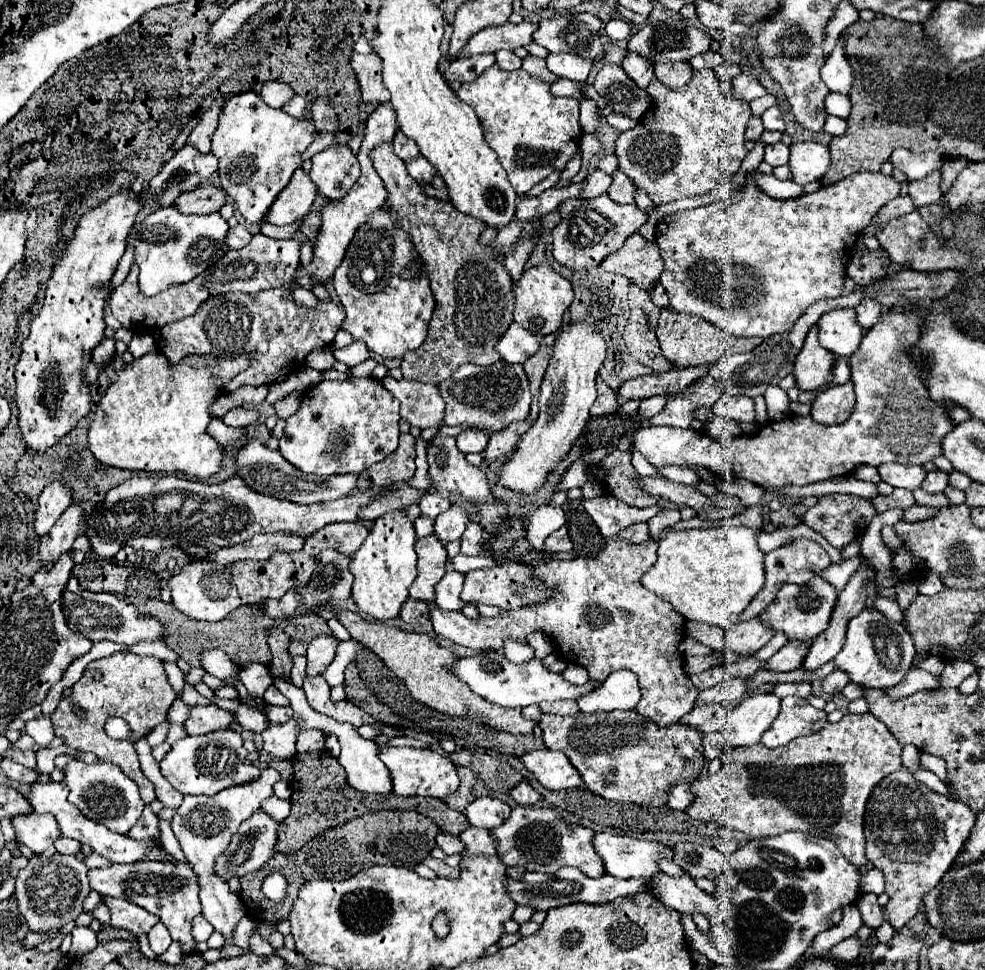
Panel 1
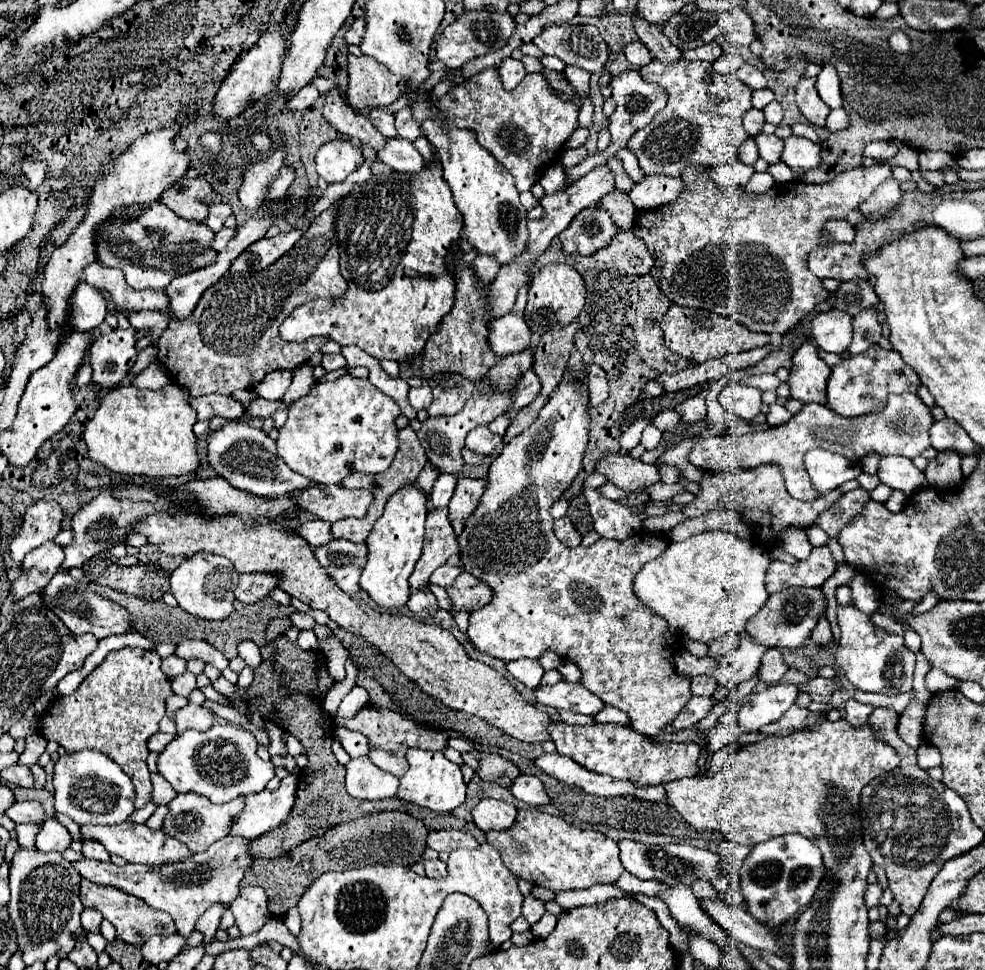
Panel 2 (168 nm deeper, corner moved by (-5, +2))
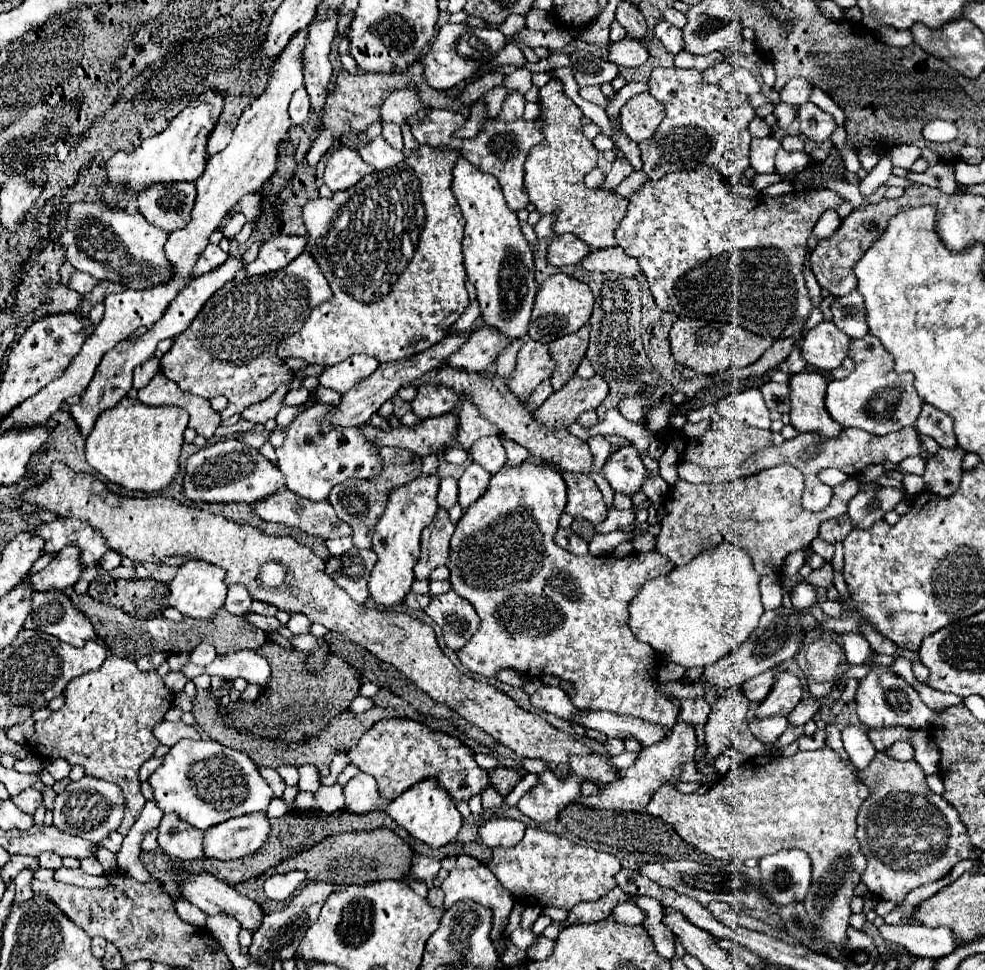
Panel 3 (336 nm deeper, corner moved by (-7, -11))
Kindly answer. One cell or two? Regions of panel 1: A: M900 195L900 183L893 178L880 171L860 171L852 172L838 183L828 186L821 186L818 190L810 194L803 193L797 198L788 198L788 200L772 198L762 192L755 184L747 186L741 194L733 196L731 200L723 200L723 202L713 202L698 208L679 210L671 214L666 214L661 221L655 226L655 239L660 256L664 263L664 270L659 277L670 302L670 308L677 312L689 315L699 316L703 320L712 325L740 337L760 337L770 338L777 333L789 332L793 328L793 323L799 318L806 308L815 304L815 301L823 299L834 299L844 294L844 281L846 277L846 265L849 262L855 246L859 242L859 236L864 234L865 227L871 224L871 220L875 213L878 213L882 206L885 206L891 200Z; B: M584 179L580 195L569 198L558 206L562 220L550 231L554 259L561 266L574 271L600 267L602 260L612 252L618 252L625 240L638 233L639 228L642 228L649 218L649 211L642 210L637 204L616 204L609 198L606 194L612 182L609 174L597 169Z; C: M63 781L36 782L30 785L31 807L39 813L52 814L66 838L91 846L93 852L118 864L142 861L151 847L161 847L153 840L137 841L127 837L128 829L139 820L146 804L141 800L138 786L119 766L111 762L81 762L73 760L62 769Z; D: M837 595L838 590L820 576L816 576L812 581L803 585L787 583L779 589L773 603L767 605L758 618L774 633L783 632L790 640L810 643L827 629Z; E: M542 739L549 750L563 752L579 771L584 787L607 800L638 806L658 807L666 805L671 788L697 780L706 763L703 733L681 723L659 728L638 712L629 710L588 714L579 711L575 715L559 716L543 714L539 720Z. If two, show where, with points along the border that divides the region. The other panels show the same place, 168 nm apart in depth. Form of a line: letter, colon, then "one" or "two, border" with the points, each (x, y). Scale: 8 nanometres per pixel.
A: one
B: two, border (605, 193), (601, 193), (591, 199), (584, 199), (578, 196)
C: two, border (62, 782), (67, 789), (66, 799), (88, 819), (125, 835)
D: one
E: one

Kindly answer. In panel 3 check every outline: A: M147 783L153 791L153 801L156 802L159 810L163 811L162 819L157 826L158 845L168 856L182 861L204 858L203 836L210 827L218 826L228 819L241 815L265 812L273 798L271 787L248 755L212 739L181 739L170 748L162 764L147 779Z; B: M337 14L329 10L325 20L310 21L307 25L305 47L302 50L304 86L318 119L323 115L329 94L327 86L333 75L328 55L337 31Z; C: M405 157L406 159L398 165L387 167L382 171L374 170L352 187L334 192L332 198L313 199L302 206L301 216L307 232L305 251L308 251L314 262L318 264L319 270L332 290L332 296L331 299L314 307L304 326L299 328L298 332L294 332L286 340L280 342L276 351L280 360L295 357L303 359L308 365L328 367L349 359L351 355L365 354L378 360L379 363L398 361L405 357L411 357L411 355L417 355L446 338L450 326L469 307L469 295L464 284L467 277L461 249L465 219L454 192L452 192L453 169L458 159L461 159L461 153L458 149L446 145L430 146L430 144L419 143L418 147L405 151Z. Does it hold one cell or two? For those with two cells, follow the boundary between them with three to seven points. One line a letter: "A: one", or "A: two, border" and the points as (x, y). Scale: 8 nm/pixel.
A: two, border (163, 814), (173, 813), (182, 821), (205, 831)
B: one
C: one

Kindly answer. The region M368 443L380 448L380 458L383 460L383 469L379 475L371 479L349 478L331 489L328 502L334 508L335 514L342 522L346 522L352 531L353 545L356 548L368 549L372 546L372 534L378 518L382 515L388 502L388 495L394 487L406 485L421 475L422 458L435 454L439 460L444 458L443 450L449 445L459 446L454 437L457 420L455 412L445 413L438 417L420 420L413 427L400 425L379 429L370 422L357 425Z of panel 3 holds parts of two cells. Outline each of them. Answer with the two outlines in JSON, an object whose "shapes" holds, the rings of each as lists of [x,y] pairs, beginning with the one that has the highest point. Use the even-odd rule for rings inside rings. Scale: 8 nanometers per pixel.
{"shapes":[[[[454,411],[420,420],[413,427],[390,426],[385,430],[371,425],[370,422],[357,426],[365,440],[376,447],[407,449],[423,458],[426,455],[435,454],[439,460],[442,460],[444,458],[443,450],[446,447],[449,445],[459,446],[453,433],[457,428]]],[[[381,447],[379,452],[383,460],[383,469],[371,479],[349,478],[331,489],[328,502],[342,522],[346,522],[352,531],[353,545],[356,548],[368,549],[372,546],[372,534],[378,518],[382,515],[388,502],[388,495],[394,487],[406,485],[421,475],[422,458],[413,451],[394,447]]]]}

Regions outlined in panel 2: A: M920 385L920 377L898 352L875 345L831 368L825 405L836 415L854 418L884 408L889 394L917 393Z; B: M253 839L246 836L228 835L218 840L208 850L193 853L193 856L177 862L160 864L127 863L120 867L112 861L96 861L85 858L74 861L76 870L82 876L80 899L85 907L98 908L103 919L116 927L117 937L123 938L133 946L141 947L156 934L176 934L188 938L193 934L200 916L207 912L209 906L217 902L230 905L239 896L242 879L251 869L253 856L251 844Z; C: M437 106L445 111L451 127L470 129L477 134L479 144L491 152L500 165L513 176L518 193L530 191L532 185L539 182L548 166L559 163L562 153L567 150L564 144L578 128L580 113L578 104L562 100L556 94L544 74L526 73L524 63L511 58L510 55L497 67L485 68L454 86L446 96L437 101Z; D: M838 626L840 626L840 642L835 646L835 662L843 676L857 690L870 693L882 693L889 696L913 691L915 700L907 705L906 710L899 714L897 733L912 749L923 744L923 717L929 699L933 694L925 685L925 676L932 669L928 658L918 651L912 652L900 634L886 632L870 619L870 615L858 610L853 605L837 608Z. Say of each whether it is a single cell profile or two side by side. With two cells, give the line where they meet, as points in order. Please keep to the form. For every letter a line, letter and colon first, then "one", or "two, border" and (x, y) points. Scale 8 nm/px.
A: one
B: two, border (83, 879), (111, 885), (136, 895), (154, 909), (163, 910), (171, 918), (177, 932)
C: two, border (497, 67), (499, 78), (508, 89), (514, 87), (526, 73)
D: two, border (915, 653), (915, 664), (912, 674), (913, 690)

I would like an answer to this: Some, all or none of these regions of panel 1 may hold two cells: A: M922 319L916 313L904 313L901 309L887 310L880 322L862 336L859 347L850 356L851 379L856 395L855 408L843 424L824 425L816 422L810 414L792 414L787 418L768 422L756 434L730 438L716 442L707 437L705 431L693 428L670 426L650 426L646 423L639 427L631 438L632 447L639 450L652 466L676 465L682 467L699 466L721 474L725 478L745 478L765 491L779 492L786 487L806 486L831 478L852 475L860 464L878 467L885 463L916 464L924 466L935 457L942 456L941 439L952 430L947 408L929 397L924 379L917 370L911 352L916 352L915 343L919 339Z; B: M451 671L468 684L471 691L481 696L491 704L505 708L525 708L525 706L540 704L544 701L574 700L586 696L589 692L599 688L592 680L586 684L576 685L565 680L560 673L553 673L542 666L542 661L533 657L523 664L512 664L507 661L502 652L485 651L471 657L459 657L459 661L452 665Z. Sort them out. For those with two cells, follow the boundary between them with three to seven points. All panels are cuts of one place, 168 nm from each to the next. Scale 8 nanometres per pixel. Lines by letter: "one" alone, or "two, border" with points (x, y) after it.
A: one
B: one

